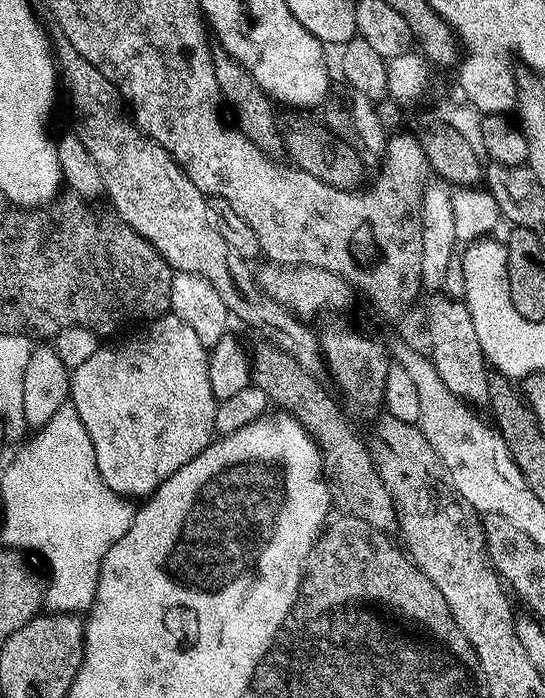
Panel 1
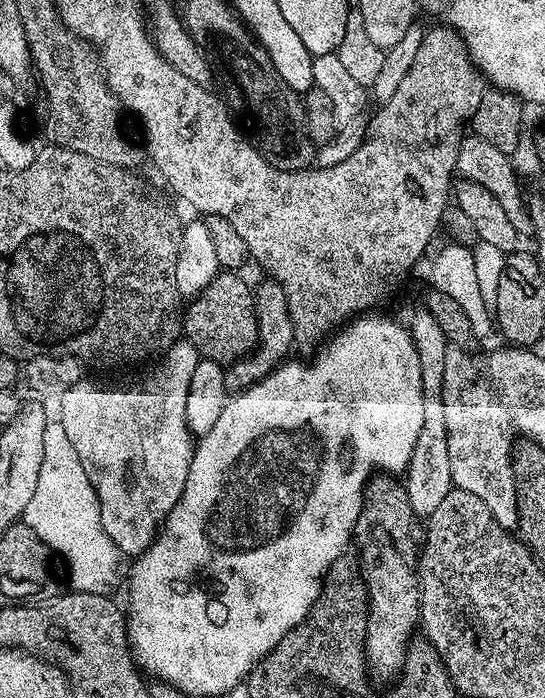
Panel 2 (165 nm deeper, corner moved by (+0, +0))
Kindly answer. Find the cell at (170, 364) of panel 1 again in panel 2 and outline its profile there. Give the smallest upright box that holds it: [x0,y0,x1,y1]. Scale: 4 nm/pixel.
[58,342,201,558]

